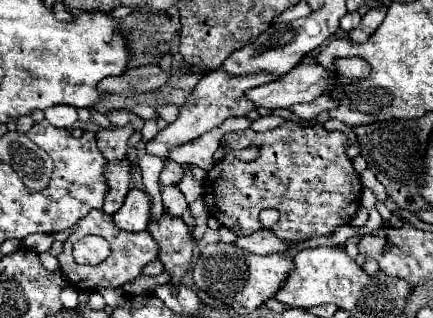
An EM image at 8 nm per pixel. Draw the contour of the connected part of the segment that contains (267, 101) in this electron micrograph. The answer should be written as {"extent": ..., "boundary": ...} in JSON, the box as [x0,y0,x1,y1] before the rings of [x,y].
{"extent":[248,63,334,107],"boundary":[[[316,63],[298,65],[288,75],[278,77],[268,85],[260,85],[248,91],[248,99],[256,103],[256,107],[290,107],[296,103],[308,103],[320,97],[334,83],[334,71],[320,67]]]}

